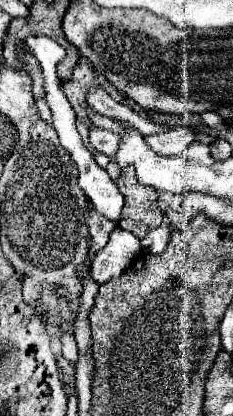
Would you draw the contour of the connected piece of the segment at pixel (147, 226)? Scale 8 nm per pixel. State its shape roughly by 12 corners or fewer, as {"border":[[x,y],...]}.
{"border":[[122,168],[116,186],[124,196],[118,228],[144,238],[162,224],[158,192]]}

